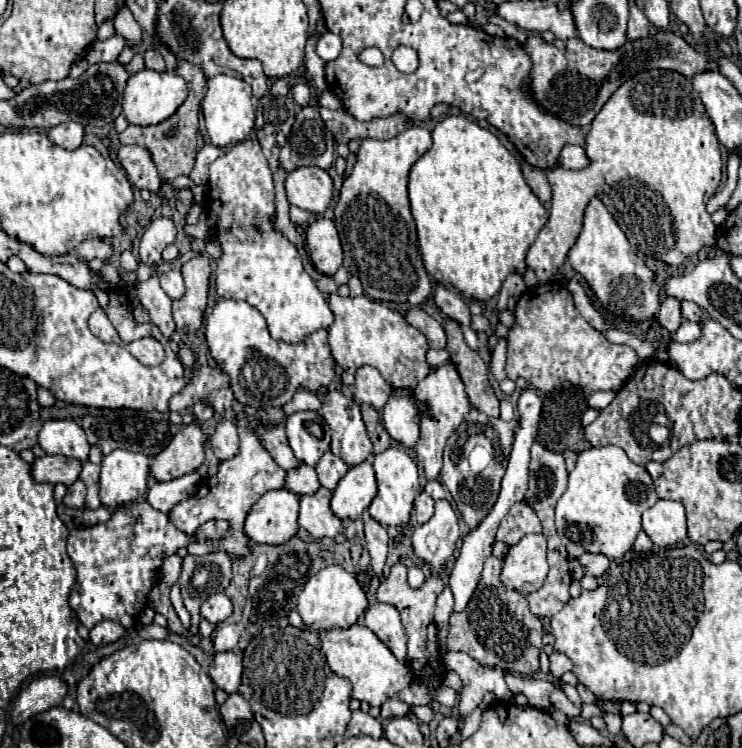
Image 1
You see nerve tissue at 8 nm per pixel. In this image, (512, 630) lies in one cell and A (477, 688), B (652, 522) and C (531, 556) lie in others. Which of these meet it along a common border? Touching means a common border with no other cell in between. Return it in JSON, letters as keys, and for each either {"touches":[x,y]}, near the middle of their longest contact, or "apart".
{"A":{"touches":[477,660]},"B":"apart","C":{"touches":[503,583]}}

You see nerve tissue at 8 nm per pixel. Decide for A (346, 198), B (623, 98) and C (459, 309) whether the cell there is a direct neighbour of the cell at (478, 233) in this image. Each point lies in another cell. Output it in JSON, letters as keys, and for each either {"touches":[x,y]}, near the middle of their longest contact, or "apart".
{"A":{"touches":[411,212]},"B":{"touches":[535,238]},"C":{"touches":[454,290]}}

